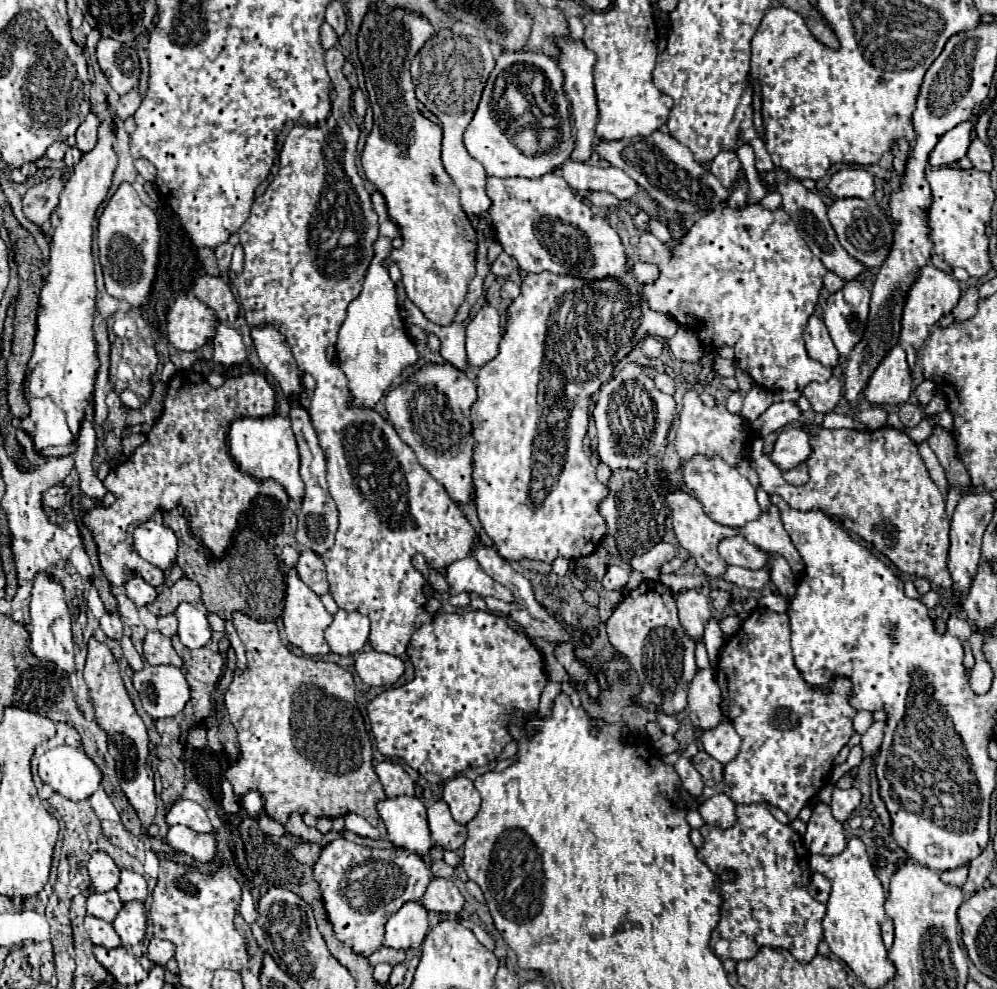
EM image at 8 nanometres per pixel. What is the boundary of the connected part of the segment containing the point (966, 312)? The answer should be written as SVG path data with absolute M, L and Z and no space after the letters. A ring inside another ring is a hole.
M970 286L970 288L962 294L962 298L960 298L960 302L956 304L956 308L952 310L952 312L954 312L954 318L956 318L956 320L968 320L968 318L972 318L972 316L976 314L976 308L978 308L978 298L980 298L978 286Z

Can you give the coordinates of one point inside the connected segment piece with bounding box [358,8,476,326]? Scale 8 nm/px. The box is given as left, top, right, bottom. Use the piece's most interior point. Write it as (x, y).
(401, 158)

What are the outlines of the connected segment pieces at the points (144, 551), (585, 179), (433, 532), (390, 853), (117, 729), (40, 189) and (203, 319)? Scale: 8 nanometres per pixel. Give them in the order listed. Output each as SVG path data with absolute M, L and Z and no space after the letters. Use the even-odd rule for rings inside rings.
M148 520L134 530L134 548L146 562L168 570L176 560L178 540L168 526Z
M564 162L554 168L554 174L564 178L568 186L578 194L586 190L606 190L620 200L626 200L638 192L638 184L628 178L620 168L590 166L584 162Z
M330 48L326 52L326 70L330 74L330 80L334 84L334 90L336 90L336 100L332 102L332 112L330 116L326 118L326 124L322 126L294 126L280 150L280 172L274 176L274 180L268 184L266 192L262 196L258 196L254 200L254 206L252 206L252 214L250 218L242 224L242 228L238 230L240 234L240 244L244 248L244 272L238 276L238 294L240 294L240 304L244 306L244 312L246 312L246 322L248 326L256 328L256 326L274 326L286 340L286 344L290 346L292 350L292 356L296 360L296 366L300 372L308 372L314 376L316 380L316 390L310 398L310 416L312 416L312 424L316 428L316 434L318 434L318 440L320 440L320 446L326 454L326 464L328 464L328 486L330 486L330 494L338 506L338 516L340 516L340 526L338 526L338 534L336 534L336 542L334 546L322 556L324 564L326 564L326 572L328 572L328 582L330 582L330 594L332 598L336 600L338 608L342 610L356 610L360 614L366 614L370 618L370 644L374 650L378 652L386 652L386 654L392 654L392 656L400 656L406 652L408 648L408 642L410 642L410 636L422 626L422 624L428 624L434 620L434 614L426 610L426 602L428 598L424 596L424 576L412 566L412 556L416 552L424 554L424 558L428 560L428 564L436 570L442 570L446 568L448 564L452 564L454 560L460 560L460 558L466 558L470 554L470 548L472 544L478 542L478 536L476 536L476 530L472 528L472 524L468 522L468 518L462 514L460 506L456 502L450 500L448 492L444 490L442 484L438 484L416 460L414 452L410 450L408 444L404 444L398 436L398 432L394 430L394 426L384 420L376 410L372 408L362 408L362 406L352 406L352 394L348 392L348 378L344 376L344 372L340 368L336 368L334 364L330 364L326 360L326 348L330 344L336 344L336 334L346 318L346 308L348 304L360 294L360 288L362 288L362 282L364 282L364 276L366 276L366 270L368 270L368 264L372 262L372 256L374 256L374 248L372 244L376 242L376 236L378 236L378 216L372 208L372 200L370 200L370 194L366 192L364 188L364 180L360 178L358 174L358 168L356 168L356 142L358 142L358 126L354 124L354 120L350 118L350 108L352 108L352 86L350 82L346 80L346 76L342 74L342 64L344 64L344 56L338 48Z
M340 838L322 848L314 864L314 878L320 886L326 916L336 938L356 954L370 956L382 948L386 920L400 910L404 902L418 902L422 898L432 880L432 872L420 856L404 848L380 850Z
M96 638L88 640L88 656L84 666L84 680L90 690L92 706L96 712L98 726L108 734L108 752L116 760L116 774L120 788L126 794L128 802L136 810L144 828L150 828L156 814L156 796L154 796L154 772L148 760L148 734L142 718L136 714L134 704L124 688L124 682L118 672L118 662L110 648Z
M48 178L36 186L32 186L22 198L24 216L34 222L38 228L44 228L50 220L50 214L58 206L58 194L64 184L60 178Z
M182 296L166 312L168 342L176 350L198 350L216 334L216 314L198 298Z

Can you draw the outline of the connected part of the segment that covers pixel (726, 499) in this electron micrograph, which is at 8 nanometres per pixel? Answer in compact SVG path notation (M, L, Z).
M692 456L692 460L682 462L682 488L690 492L698 502L702 502L704 512L718 524L742 528L746 522L756 520L760 516L760 506L756 502L754 486L738 474L734 466L720 460L720 456Z

